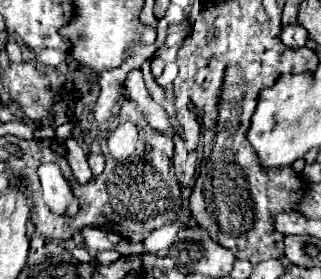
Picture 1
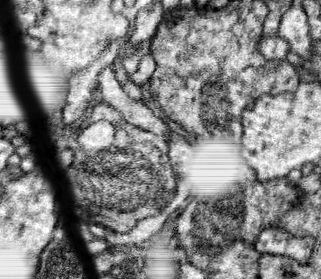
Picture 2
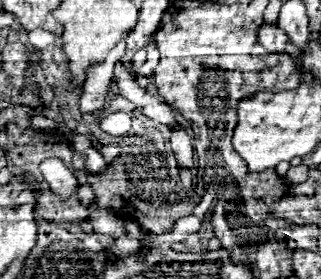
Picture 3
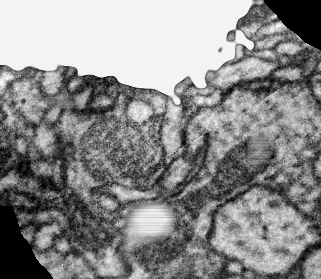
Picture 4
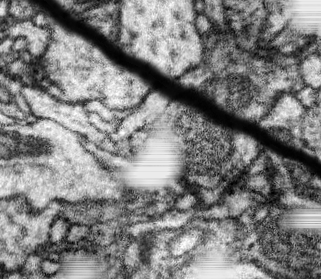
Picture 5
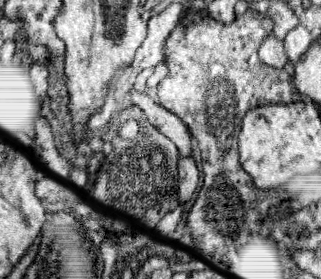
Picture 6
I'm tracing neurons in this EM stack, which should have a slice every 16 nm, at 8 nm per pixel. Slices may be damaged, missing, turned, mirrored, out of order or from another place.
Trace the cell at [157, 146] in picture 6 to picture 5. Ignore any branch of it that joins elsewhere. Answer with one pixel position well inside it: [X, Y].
[209, 144]

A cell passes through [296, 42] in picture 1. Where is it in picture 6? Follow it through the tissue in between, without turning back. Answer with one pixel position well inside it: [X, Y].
[271, 51]

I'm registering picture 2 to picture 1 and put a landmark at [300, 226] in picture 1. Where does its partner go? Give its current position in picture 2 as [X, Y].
[281, 245]

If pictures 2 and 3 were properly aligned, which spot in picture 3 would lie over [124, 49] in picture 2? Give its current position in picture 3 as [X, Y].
[133, 39]

